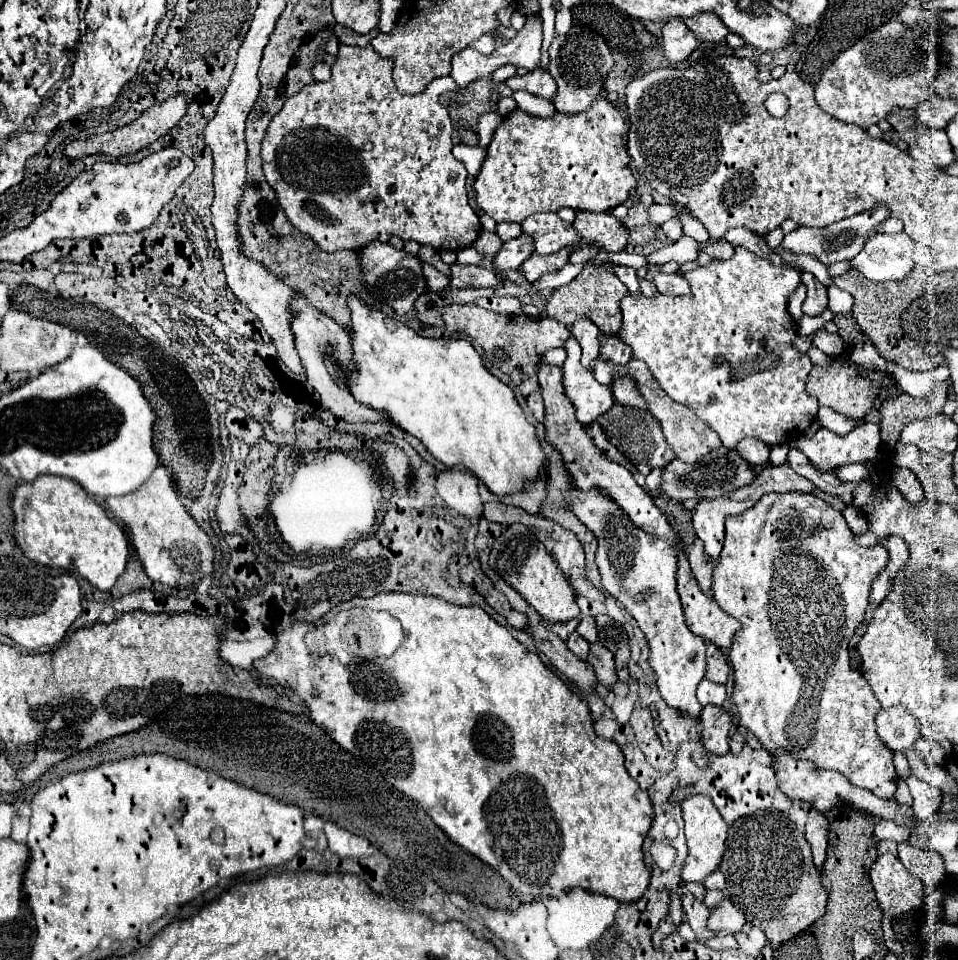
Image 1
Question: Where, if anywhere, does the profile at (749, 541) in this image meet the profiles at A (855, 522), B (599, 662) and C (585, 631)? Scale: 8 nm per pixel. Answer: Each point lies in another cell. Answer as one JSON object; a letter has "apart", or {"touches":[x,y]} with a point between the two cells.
{"A":{"touches":[847,524]},"B":"apart","C":"apart"}

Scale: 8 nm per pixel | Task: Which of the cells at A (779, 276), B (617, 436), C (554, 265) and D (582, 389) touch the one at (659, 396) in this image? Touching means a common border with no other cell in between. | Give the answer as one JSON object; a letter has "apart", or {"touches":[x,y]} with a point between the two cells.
{"A":{"touches":[678,402]},"B":{"touches":[668,442]},"C":"apart","D":{"touches":[597,380]}}

